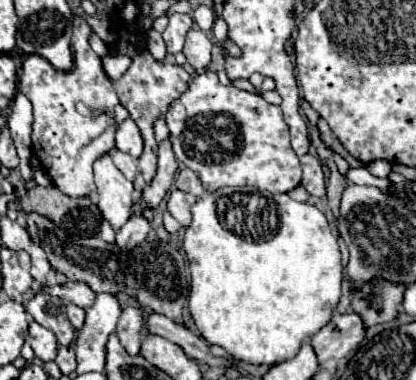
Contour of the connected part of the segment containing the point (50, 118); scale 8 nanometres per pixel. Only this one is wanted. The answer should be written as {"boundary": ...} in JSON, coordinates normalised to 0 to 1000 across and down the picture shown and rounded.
{"boundary":[[[183,45],[178,50],[178,92],[173,92],[173,139],[178,139],[178,171],[168,187],[144,187],[125,176],[106,150],[96,145],[67,145],[53,171],[53,197],[43,234],[58,245],[77,282],[82,282],[82,345],[77,345],[77,408],[96,424],[101,445],[125,466],[130,487],[163,518],[212,518],[231,503],[226,471],[221,471],[221,429],[245,408],[260,403],[274,387],[274,276],[284,276],[279,239],[250,192],[245,155],[221,134],[212,97],[221,87],[221,71],[207,61],[207,50]]]}

